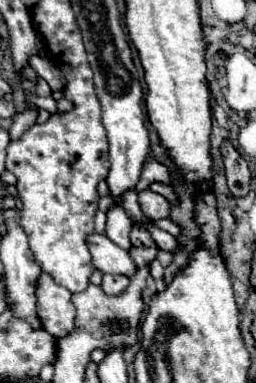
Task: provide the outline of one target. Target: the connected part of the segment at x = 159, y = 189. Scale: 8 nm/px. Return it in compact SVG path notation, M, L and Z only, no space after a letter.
M153 183L149 186L152 191L164 196L170 203L175 204L179 201L177 193L169 185L162 185L160 183Z

